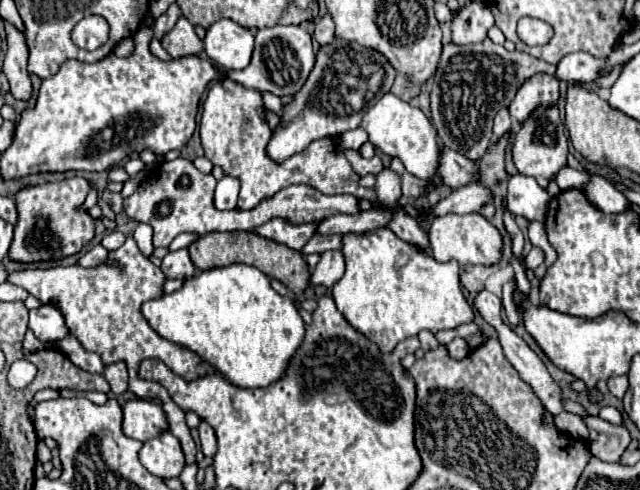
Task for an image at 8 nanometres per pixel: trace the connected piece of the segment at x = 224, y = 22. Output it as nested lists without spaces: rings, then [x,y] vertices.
[[[220,19],[206,29],[204,51],[226,71],[244,69],[252,55],[252,33],[232,19]]]

